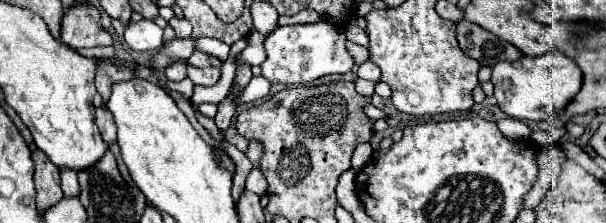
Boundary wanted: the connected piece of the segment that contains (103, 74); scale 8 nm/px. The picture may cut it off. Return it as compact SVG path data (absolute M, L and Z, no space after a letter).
M101 64L99 70L97 70L95 86L97 86L97 92L101 94L103 102L109 100L109 94L111 94L111 86L113 86L113 84L131 80L133 76L135 76L135 74L133 74L131 70L117 70L113 64Z

